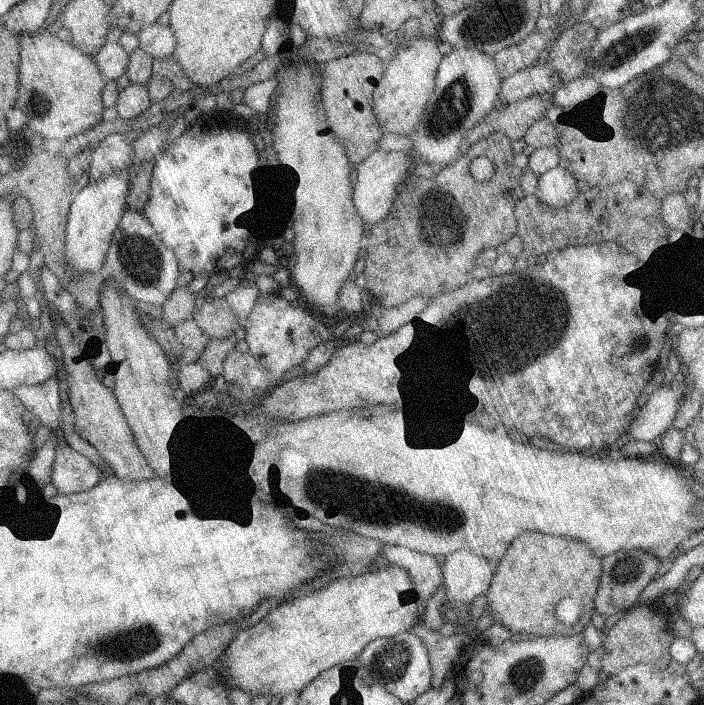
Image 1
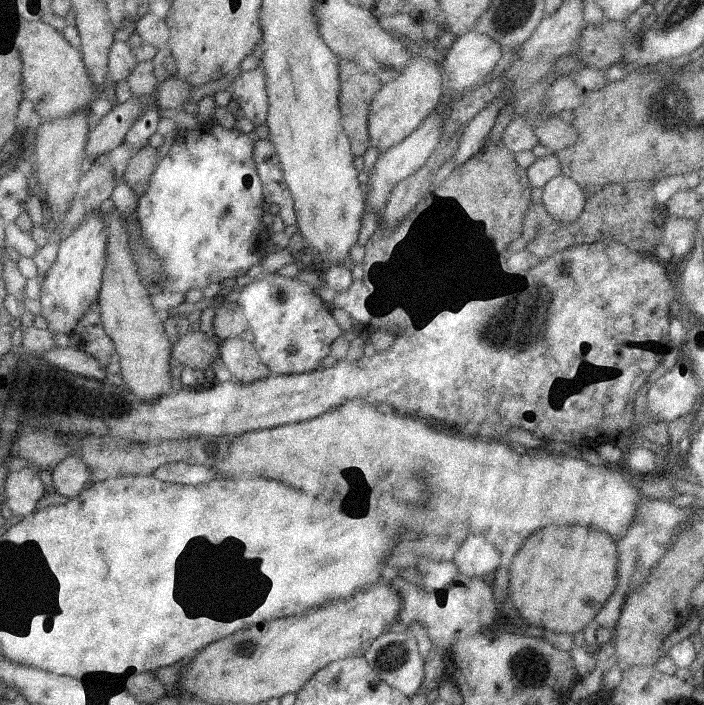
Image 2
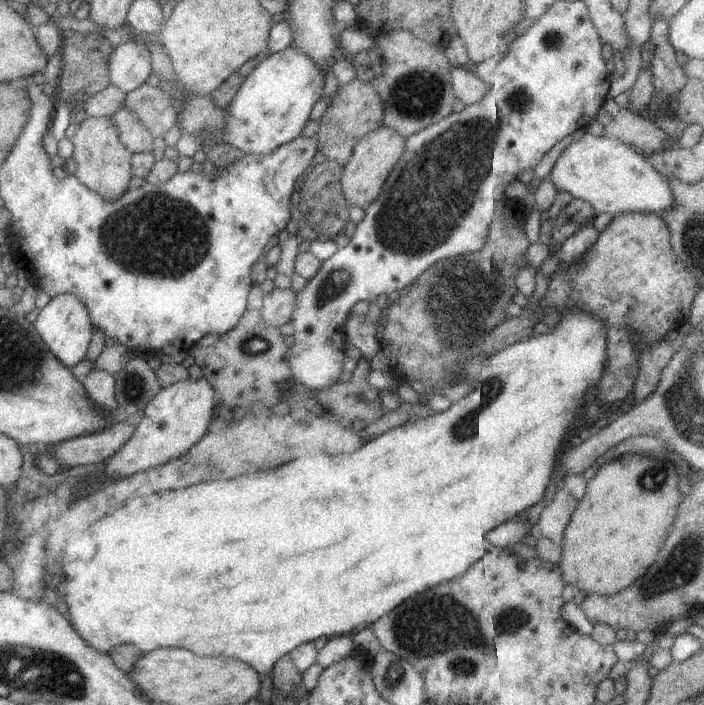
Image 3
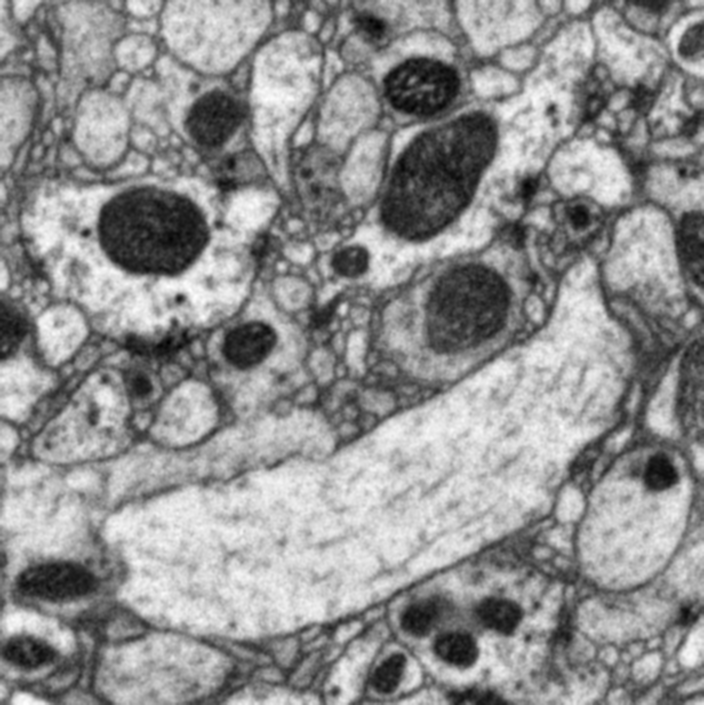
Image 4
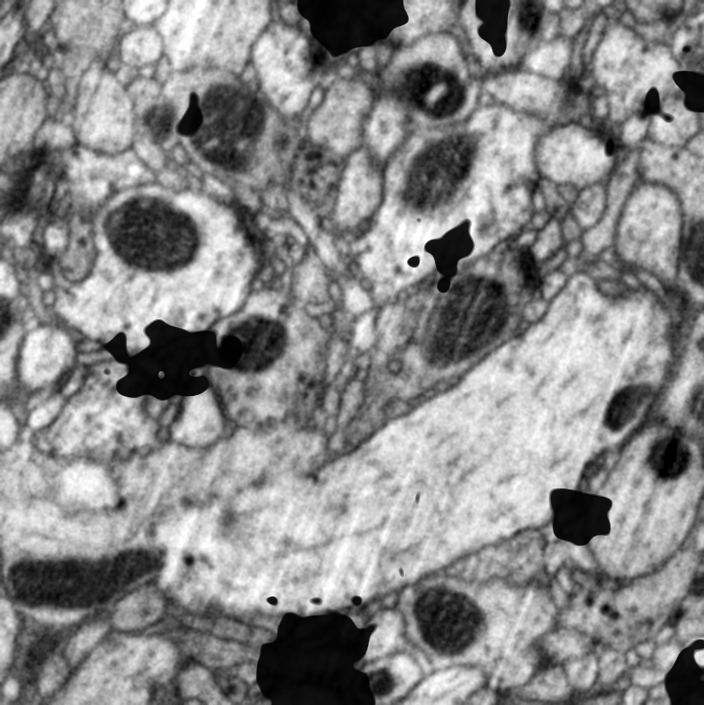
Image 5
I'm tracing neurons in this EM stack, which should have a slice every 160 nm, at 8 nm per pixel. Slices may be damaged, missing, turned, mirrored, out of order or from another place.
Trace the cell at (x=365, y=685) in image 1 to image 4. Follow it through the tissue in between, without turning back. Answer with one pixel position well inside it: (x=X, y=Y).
(x=345, y=682)

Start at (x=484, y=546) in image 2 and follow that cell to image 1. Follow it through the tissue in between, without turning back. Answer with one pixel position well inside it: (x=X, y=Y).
(x=467, y=575)

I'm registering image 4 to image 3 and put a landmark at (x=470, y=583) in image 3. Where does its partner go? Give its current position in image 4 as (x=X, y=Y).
(x=470, y=573)

